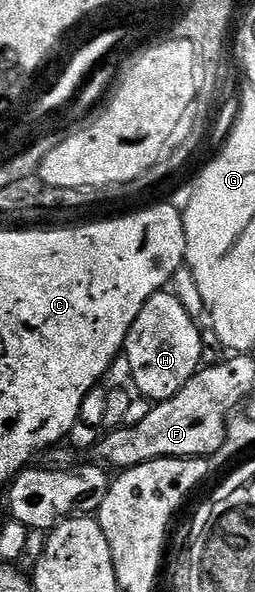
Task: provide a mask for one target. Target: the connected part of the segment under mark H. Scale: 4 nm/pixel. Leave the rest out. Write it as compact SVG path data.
M163 289L153 295L140 309L136 321L128 329L124 360L130 370L130 379L134 382L133 390L141 398L163 403L170 399L202 367L202 335L198 332L199 324L184 311L174 294Z

